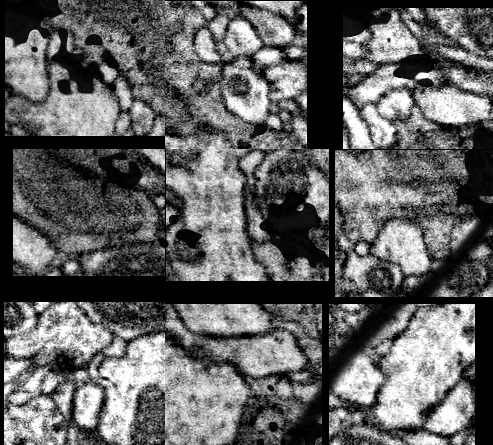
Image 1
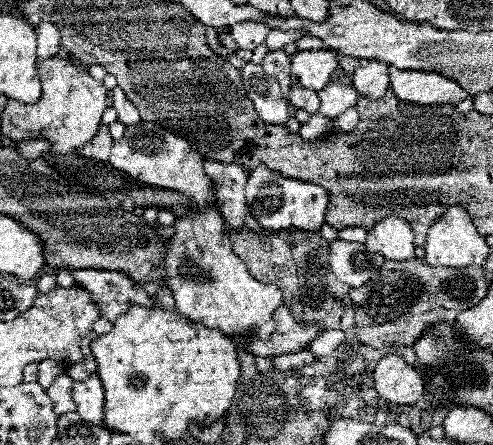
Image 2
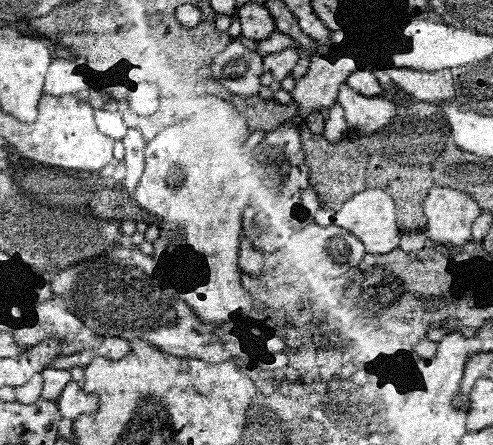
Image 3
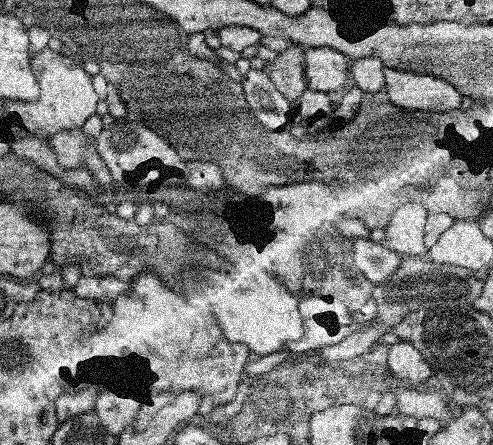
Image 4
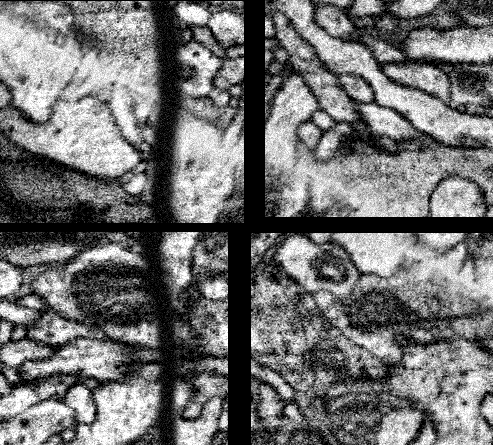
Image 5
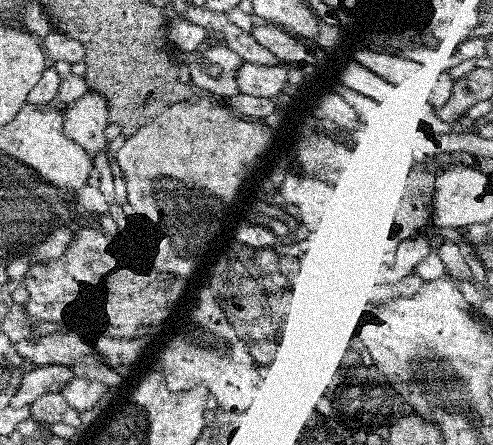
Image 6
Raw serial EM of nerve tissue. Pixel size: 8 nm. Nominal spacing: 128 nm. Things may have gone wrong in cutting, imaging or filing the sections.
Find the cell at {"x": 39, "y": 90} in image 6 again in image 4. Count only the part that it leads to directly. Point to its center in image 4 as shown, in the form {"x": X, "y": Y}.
{"x": 39, "y": 37}

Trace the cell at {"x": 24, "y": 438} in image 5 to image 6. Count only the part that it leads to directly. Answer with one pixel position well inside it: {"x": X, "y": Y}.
{"x": 50, "y": 408}

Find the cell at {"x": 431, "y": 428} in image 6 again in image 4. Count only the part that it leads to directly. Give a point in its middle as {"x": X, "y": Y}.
{"x": 409, "y": 365}

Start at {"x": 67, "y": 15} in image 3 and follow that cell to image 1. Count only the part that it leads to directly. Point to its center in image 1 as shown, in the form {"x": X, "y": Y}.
{"x": 162, "y": 31}

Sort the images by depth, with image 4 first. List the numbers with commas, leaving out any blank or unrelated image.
4, 2, 1, 3, 5, 6

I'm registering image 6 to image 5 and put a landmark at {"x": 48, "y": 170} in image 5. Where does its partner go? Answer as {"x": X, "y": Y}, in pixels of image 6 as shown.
{"x": 21, "y": 164}

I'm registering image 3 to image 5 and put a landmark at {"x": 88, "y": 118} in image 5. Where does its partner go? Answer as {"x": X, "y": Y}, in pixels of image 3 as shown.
{"x": 67, "y": 124}

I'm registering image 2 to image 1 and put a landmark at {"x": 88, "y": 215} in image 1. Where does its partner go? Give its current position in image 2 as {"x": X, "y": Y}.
{"x": 68, "y": 230}

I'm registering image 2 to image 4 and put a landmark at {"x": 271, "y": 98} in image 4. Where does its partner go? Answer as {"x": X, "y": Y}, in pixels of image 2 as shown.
{"x": 278, "y": 94}

